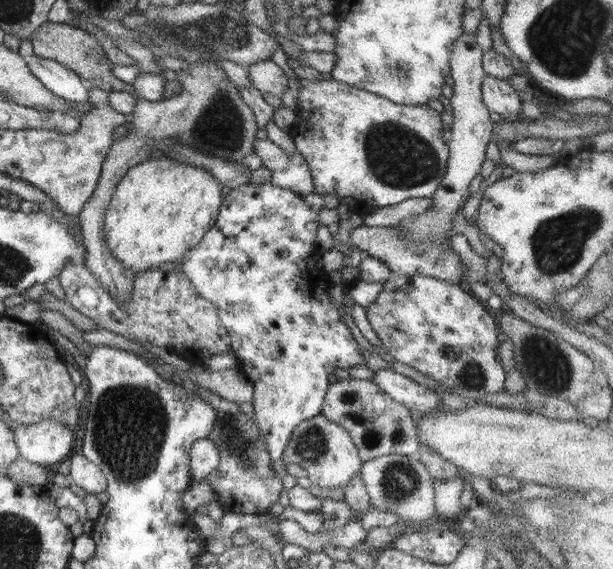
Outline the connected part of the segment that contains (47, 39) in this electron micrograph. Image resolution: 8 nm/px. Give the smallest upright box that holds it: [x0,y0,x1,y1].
[29,21,139,98]

